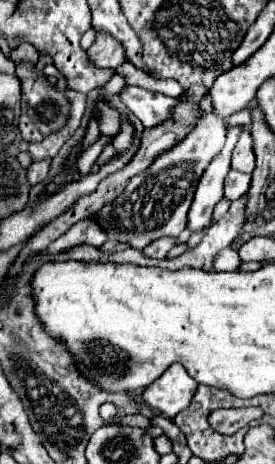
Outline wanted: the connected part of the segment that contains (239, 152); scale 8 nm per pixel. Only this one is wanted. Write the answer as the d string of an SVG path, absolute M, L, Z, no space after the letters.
M242 131L232 153L232 169L242 173L252 173L254 167L256 167L256 159L252 151L252 137L250 137L250 131Z

